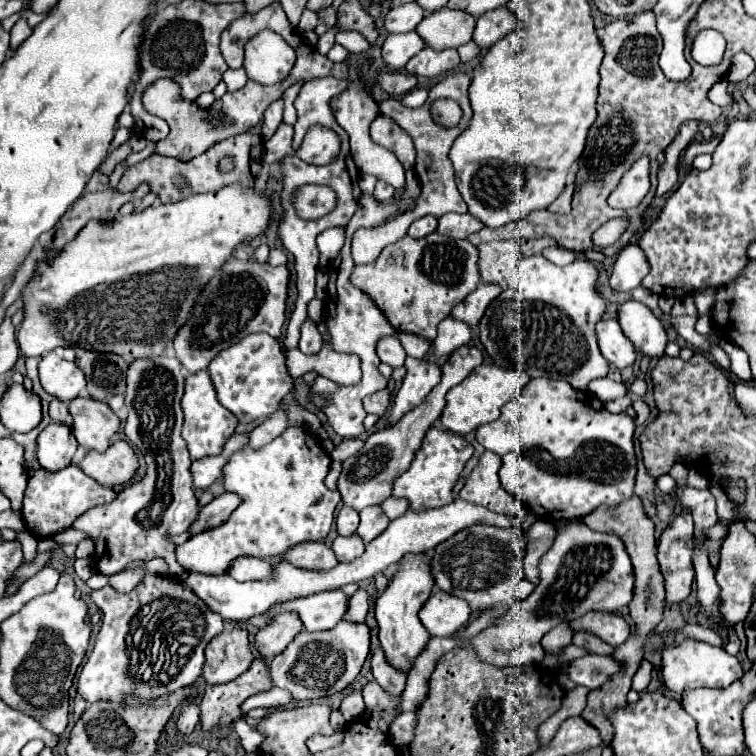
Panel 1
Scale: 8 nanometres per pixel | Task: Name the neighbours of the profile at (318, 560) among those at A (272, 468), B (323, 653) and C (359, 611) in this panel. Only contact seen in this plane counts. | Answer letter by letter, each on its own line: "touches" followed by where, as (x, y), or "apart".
A: touches (301, 542)
B: apart
C: apart

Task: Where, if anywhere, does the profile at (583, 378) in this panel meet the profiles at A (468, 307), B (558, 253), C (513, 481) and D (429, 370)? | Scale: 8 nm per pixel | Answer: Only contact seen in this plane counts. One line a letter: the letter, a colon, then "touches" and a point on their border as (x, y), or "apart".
A: touches (485, 309)
B: touches (556, 263)
C: touches (562, 378)
D: apart

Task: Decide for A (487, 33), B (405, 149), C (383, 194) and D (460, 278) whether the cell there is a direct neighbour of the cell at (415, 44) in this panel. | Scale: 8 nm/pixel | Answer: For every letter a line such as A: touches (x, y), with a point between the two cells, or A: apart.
A: apart
B: apart
C: apart
D: apart

